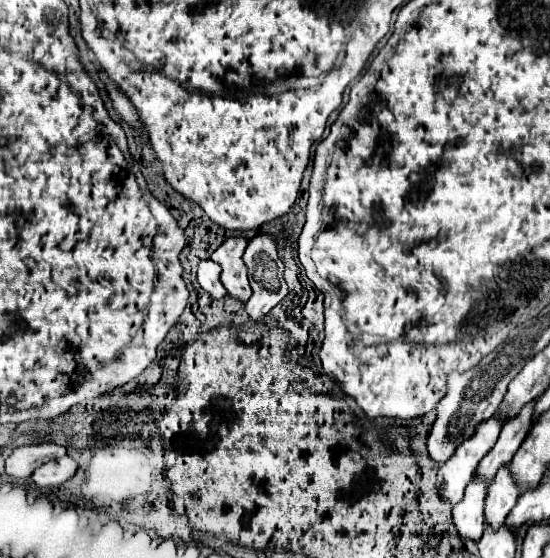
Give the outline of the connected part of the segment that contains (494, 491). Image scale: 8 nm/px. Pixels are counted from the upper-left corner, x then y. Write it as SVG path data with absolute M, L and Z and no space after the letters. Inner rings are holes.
M504 465L498 471L494 483L490 483L488 487L484 501L484 523L494 531L498 531L504 525L504 519L512 511L516 501L518 501L518 487L514 485L508 465Z

